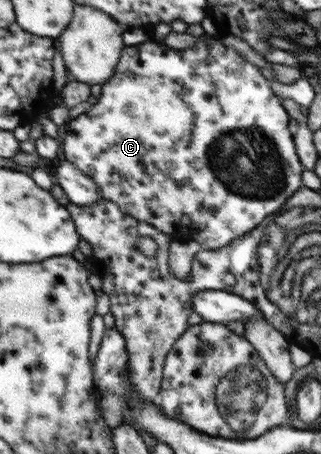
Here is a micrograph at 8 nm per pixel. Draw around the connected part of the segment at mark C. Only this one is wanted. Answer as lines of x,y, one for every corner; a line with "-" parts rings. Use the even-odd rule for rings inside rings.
203,33
192,47
181,50
153,41
124,46
120,63
116,65
112,76
101,84
97,102
73,113
66,121
67,130
61,142
61,149
63,149
64,159
84,173
99,188
99,194
103,200
111,201
133,219
151,225
172,239
195,241
204,250
217,250
237,237
251,232
267,215
277,211
285,203
285,199
291,197
301,187
299,175
303,167
299,165
295,155
293,139
287,129
287,119
289,117
285,115
285,110
279,105
277,97
269,89
268,81
261,76
260,70
244,60
233,48
223,46
218,36
212,37

